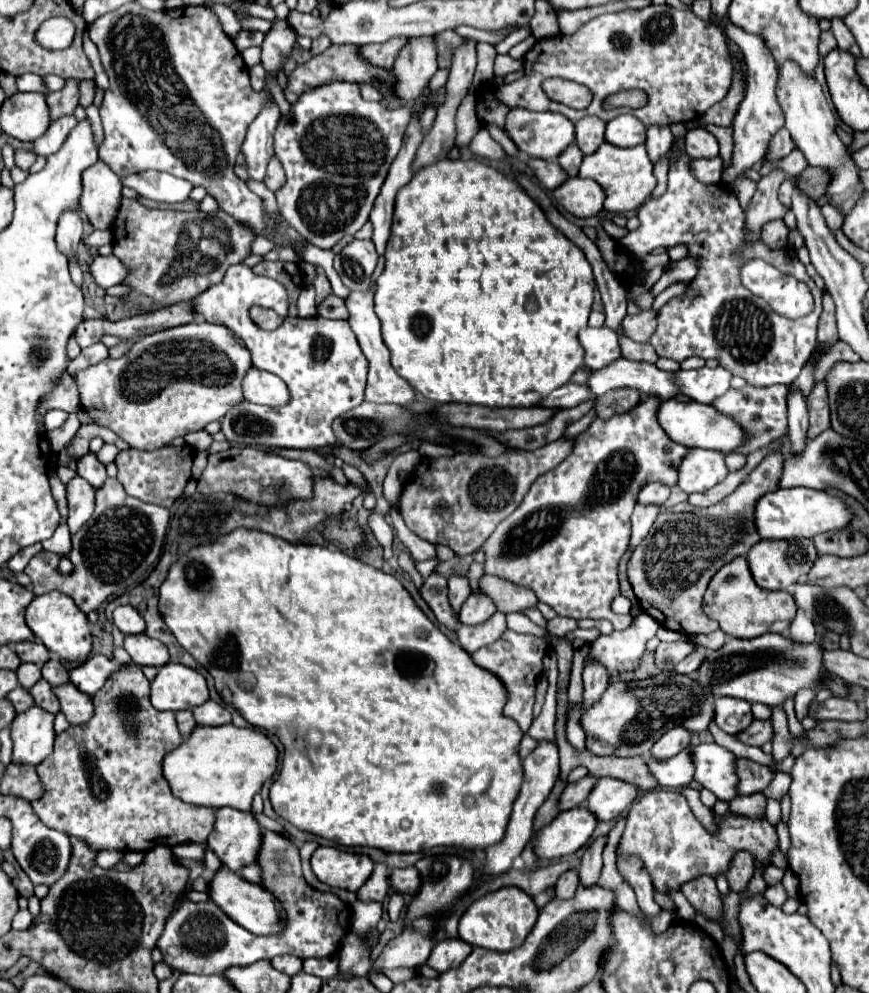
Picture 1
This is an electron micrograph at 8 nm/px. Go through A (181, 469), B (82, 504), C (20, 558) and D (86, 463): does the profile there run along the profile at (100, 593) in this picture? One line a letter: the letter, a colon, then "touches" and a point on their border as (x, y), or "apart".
A: touches (138, 498)
B: touches (90, 516)
C: touches (30, 558)
D: touches (102, 484)

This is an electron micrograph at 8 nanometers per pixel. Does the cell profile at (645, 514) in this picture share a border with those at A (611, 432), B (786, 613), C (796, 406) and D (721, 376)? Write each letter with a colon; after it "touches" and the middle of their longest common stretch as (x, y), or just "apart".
A: touches (631, 524)
B: apart
C: apart
D: apart

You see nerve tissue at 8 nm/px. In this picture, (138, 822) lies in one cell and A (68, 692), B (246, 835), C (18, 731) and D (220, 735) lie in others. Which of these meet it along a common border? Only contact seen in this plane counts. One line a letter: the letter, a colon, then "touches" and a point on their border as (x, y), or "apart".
A: touches (90, 718)
B: touches (213, 825)
C: touches (51, 753)
D: touches (170, 788)

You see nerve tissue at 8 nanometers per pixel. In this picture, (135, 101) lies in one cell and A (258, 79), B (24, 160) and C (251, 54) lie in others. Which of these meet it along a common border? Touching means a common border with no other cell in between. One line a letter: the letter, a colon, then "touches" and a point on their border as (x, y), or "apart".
A: touches (250, 83)
B: apart
C: touches (243, 60)

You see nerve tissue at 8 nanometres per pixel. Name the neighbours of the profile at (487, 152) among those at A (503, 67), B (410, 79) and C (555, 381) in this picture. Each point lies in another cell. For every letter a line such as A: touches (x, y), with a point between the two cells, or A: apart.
A: apart
B: apart
C: touches (483, 159)

